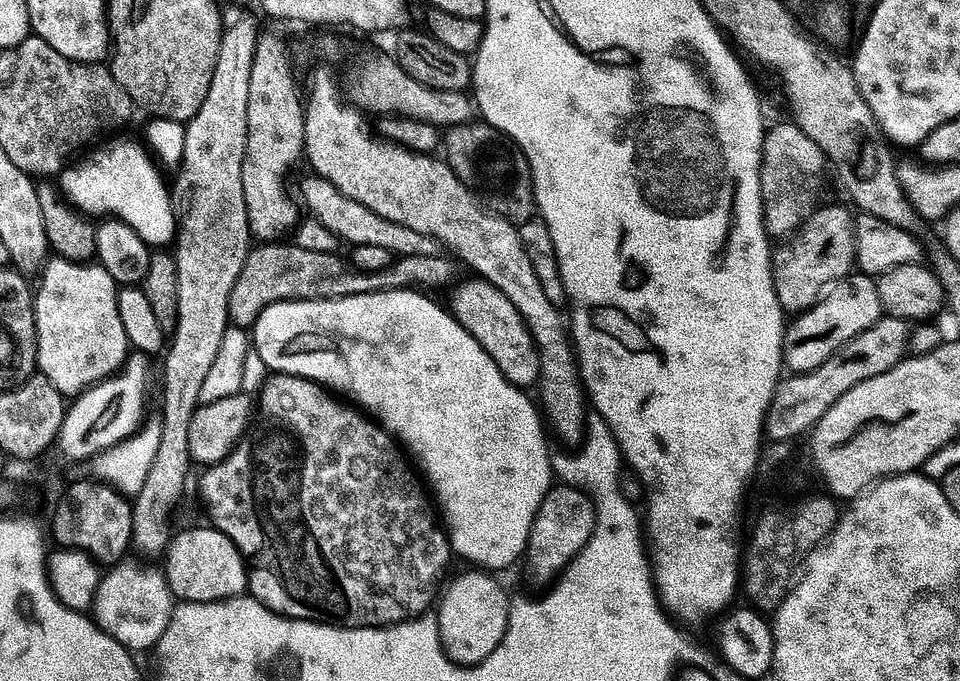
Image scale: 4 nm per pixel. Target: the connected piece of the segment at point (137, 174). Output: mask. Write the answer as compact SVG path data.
M120 142L111 149L106 148L100 151L90 162L79 169L72 168L72 166L67 167L61 173L58 184L65 199L77 211L92 218L96 217L95 215L98 213L104 214L102 216L108 215L120 219L130 225L150 248L166 248L175 241L178 216L177 213L174 214L172 208L174 200L168 184L166 186L160 174L161 169L143 145L140 147L134 142Z

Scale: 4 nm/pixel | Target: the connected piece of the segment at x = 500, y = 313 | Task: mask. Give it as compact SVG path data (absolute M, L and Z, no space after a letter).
M471 278L452 292L450 311L456 321L494 358L498 370L517 388L531 389L540 378L540 352L532 343L532 335L514 302L506 298L493 284L479 278Z

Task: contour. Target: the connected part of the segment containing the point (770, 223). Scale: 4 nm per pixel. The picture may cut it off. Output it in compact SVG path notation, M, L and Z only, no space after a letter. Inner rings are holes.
M795 122L776 124L767 129L762 158L762 198L764 199L764 226L769 237L788 238L807 224L816 209L821 207L820 195L830 176L830 161L824 151L800 129Z

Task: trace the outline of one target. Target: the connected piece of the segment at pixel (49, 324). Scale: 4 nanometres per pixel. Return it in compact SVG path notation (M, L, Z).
M52 258L42 268L34 292L36 302L36 339L34 353L40 363L39 375L45 376L65 398L77 398L85 391L116 376L130 357L128 335L118 310L118 283L99 262L77 262Z

